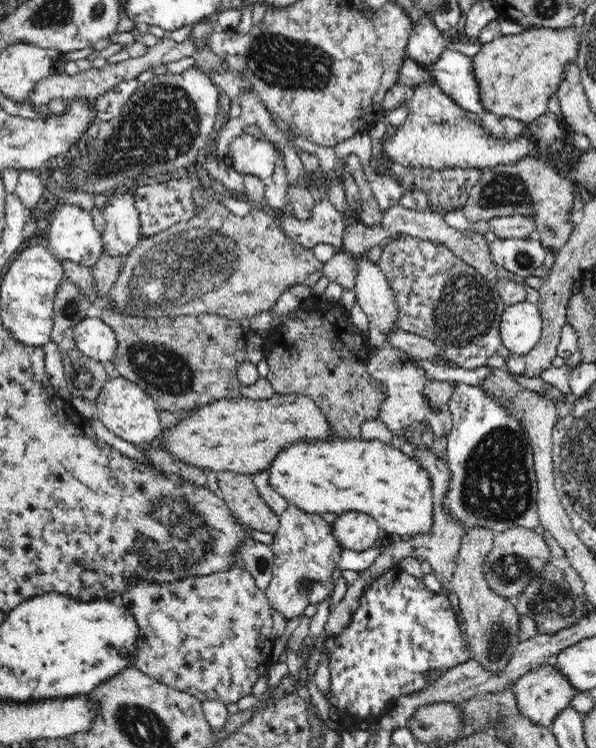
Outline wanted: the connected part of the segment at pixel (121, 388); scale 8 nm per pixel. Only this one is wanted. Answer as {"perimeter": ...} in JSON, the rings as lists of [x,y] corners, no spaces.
{"perimeter":[[[115,375],[108,378],[94,403],[99,421],[122,440],[140,447],[143,443],[150,442],[161,435],[162,428],[158,415],[161,410],[158,408],[158,402],[140,386],[123,376]]]}

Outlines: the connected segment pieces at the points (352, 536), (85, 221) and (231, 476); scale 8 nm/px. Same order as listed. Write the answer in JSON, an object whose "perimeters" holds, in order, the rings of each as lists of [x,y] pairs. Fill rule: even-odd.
{"perimeters":[[[[348,512],[340,515],[333,524],[334,535],[343,549],[364,552],[373,548],[385,535],[370,516]]],[[[75,204],[56,206],[52,224],[48,226],[47,242],[42,243],[57,259],[72,260],[82,266],[92,266],[104,254],[101,233],[94,225],[91,211]]],[[[224,471],[216,478],[222,500],[241,523],[270,535],[277,532],[279,516],[261,497],[251,475]]]]}

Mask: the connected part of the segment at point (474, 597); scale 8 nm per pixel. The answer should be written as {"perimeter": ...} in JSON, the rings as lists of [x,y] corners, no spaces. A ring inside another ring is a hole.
{"perimeter":[[[488,530],[465,531],[451,581],[452,591],[458,598],[461,616],[466,624],[465,633],[472,658],[488,671],[499,671],[506,667],[517,644],[520,644],[520,614],[513,600],[497,594],[484,575],[484,563],[493,550],[495,536]]]}

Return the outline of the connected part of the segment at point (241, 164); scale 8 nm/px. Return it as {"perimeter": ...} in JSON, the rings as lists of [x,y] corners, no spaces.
{"perimeter":[[[244,133],[238,136],[232,146],[230,146],[229,161],[240,174],[252,174],[258,179],[258,184],[269,182],[275,170],[275,160],[277,153],[275,148],[268,140],[256,139],[250,133]]]}

